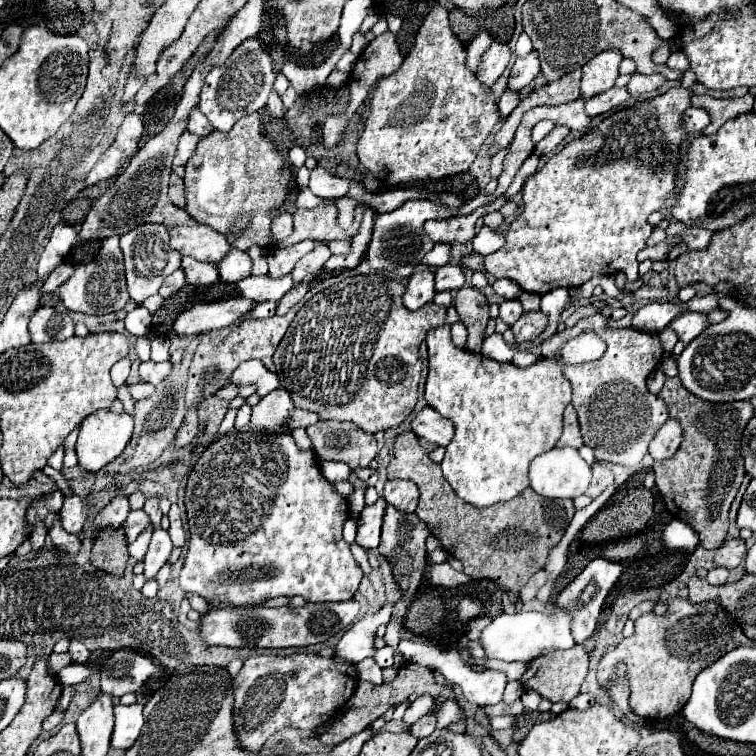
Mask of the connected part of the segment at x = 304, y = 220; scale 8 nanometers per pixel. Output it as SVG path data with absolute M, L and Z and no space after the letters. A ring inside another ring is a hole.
M324 204L324 206L316 206L312 210L306 210L306 208L300 208L296 210L296 228L292 232L292 236L284 242L278 242L278 246L274 248L280 248L284 244L296 244L296 242L302 242L302 240L314 240L314 242L330 242L330 240L352 240L358 230L360 230L360 224L362 224L362 216L366 212L366 206L364 204L358 204L356 206L356 220L354 220L354 226L350 230L342 230L336 226L336 218L334 218L334 206L332 204Z

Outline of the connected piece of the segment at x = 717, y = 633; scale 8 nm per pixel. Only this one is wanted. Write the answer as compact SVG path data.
M674 600L668 606L664 616L646 614L636 620L636 632L630 638L624 638L616 648L610 648L598 666L598 682L602 688L612 686L612 676L618 664L626 666L628 680L630 680L630 708L636 716L646 720L664 720L682 710L686 700L690 698L690 688L694 678L708 666L712 666L718 658L738 646L754 646L752 640L744 636L740 626L722 610L716 602L706 604L690 604L688 600Z

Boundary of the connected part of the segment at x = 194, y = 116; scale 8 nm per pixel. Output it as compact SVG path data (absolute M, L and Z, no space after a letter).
M194 108L192 112L190 112L190 116L188 116L188 132L192 132L192 134L196 134L196 136L206 136L206 134L210 134L214 128L210 126L210 122L206 120L206 116L198 110L198 108Z

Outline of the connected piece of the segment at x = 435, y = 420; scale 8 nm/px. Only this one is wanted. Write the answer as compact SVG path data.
M430 406L422 408L410 426L420 440L426 440L434 446L446 446L452 436L450 424L446 424L446 420L442 420L442 416L438 416L438 412L434 412Z

